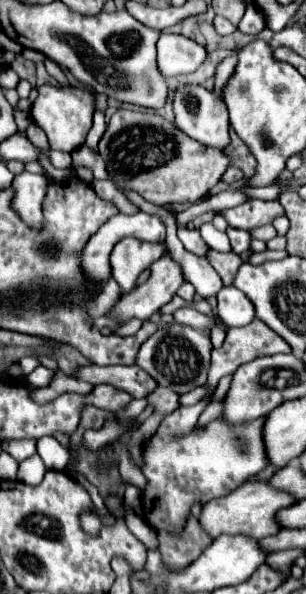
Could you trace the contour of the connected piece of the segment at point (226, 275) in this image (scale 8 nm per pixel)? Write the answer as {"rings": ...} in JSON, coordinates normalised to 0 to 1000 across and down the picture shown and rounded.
{"rings":[[[686,419],[676,436],[712,458],[732,481],[755,481],[768,461],[794,441],[788,433],[761,424],[722,426]]]}

